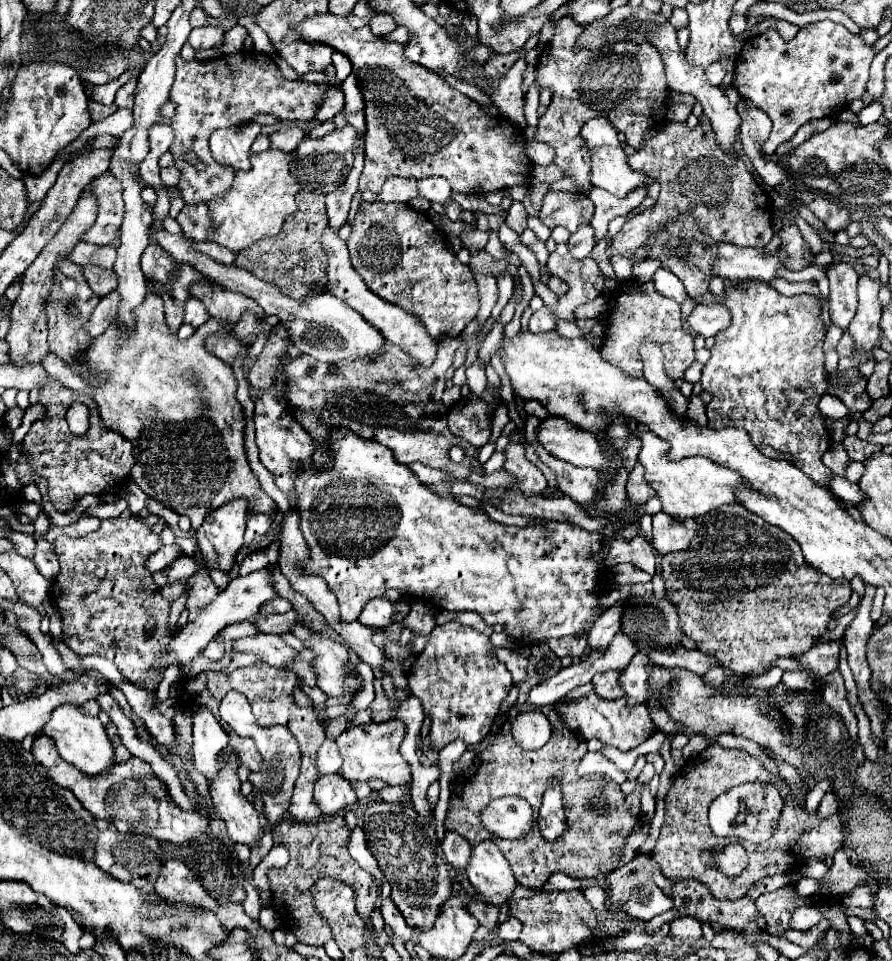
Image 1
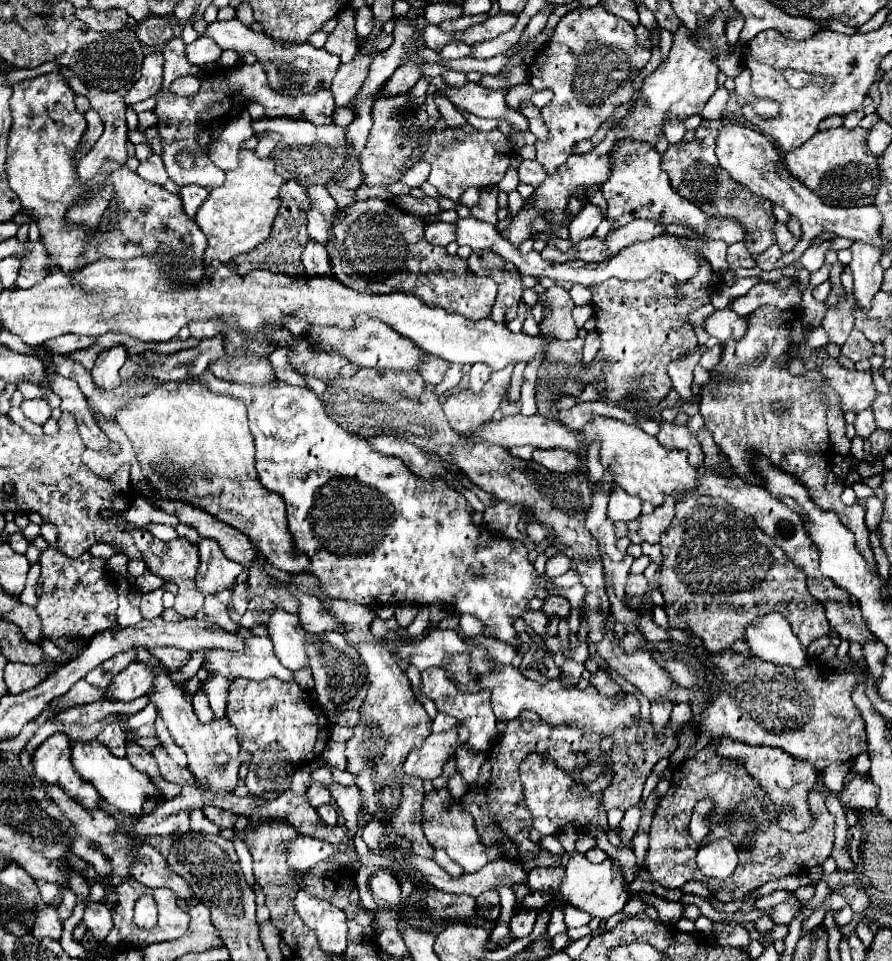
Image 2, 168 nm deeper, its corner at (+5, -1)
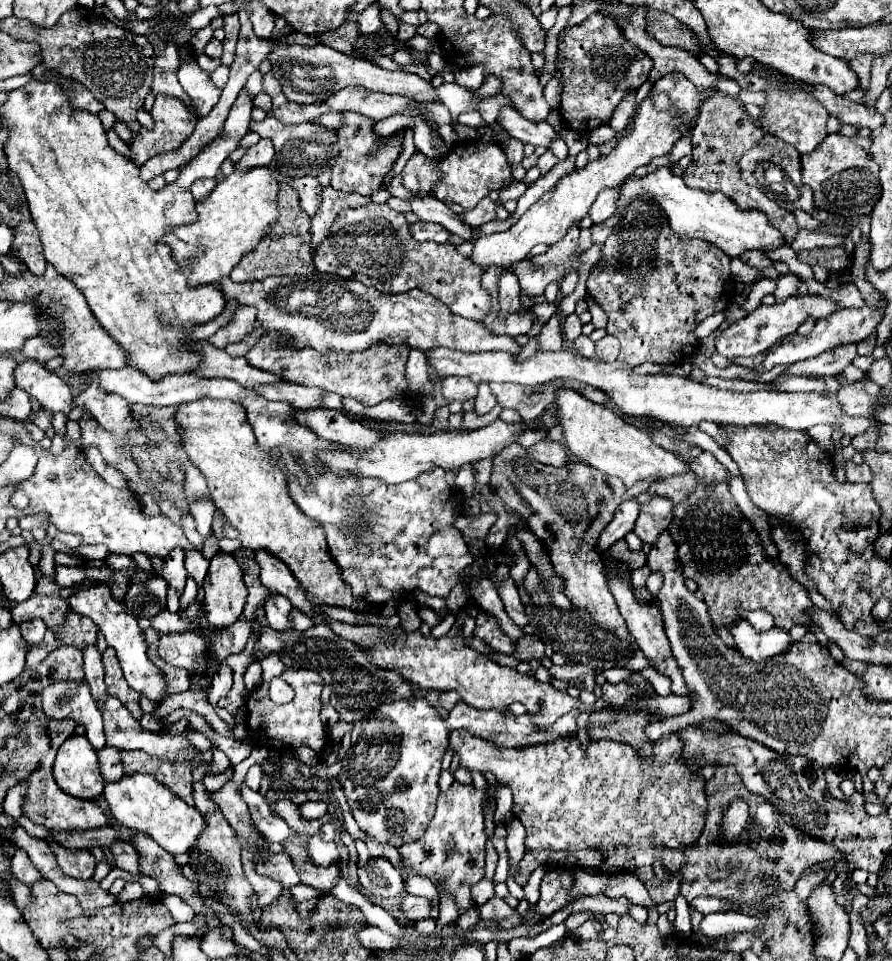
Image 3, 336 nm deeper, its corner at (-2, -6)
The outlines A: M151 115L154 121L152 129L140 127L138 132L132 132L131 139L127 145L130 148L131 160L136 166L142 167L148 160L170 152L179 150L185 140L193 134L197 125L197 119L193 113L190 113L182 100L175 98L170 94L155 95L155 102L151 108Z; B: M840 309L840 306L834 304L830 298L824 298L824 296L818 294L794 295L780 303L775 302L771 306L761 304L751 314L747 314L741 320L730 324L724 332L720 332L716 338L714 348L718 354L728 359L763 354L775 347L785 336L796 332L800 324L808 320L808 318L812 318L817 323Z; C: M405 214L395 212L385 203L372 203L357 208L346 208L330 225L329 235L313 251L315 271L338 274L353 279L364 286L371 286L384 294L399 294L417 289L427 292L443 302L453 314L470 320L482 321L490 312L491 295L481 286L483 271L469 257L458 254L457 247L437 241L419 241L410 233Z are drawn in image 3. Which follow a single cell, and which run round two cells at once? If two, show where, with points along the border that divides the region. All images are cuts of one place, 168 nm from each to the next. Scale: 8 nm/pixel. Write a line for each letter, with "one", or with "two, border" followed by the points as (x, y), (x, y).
A: one
B: one
C: one

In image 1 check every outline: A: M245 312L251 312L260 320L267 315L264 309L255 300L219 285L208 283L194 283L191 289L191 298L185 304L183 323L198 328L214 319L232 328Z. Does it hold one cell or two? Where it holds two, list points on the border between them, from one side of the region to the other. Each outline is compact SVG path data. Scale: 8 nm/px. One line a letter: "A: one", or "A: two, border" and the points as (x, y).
A: two, border (191, 297), (194, 296), (204, 306), (211, 318)

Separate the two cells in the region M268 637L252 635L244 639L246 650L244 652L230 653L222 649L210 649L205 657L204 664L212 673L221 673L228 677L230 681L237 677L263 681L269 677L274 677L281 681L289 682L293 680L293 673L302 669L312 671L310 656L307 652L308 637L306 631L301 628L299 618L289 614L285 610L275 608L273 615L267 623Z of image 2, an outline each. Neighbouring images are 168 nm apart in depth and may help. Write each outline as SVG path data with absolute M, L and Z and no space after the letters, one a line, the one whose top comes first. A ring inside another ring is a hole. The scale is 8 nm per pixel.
M275 608L267 623L267 631L269 631L267 638L274 645L274 653L283 666L293 672L302 669L312 671L307 652L308 639L305 641L308 634L301 628L296 615Z
M252 635L244 639L244 652L230 653L222 649L210 649L204 664L212 673L221 673L230 681L237 677L263 681L274 677L281 681L293 680L293 671L281 664L274 653L274 645L269 638Z

